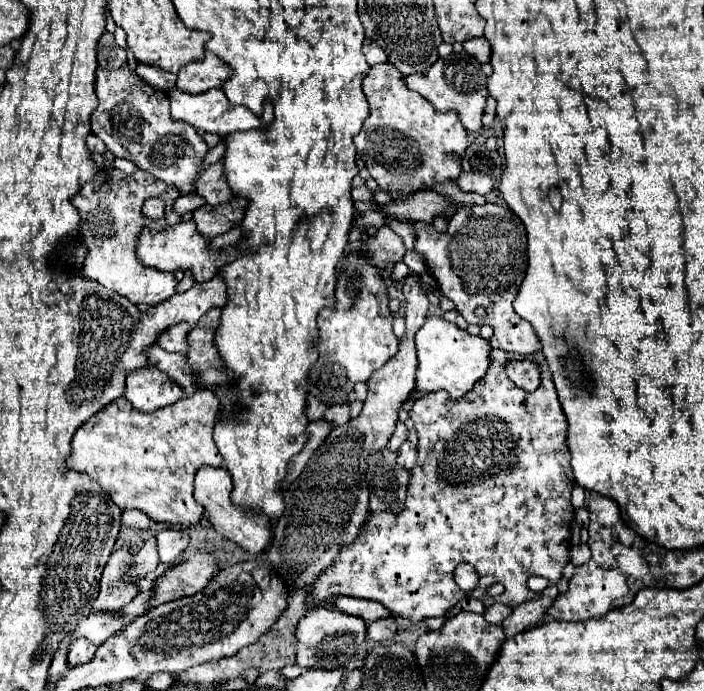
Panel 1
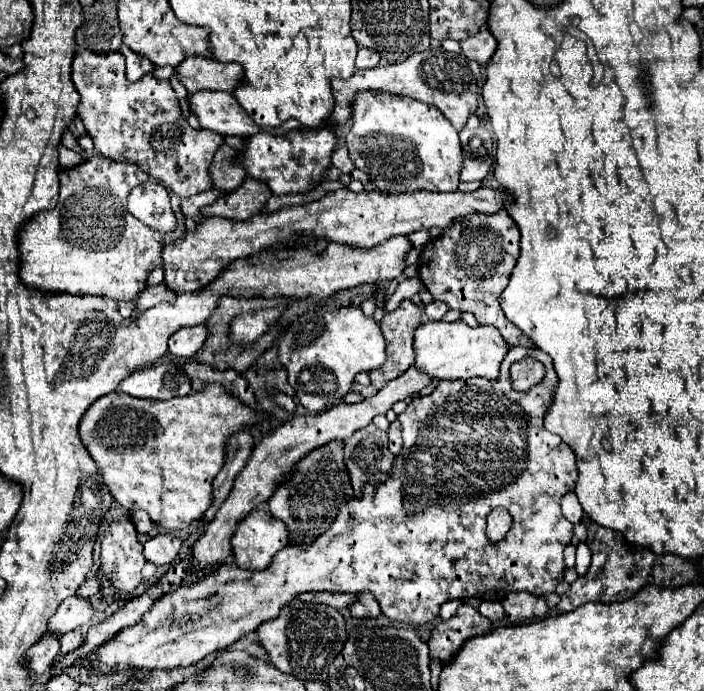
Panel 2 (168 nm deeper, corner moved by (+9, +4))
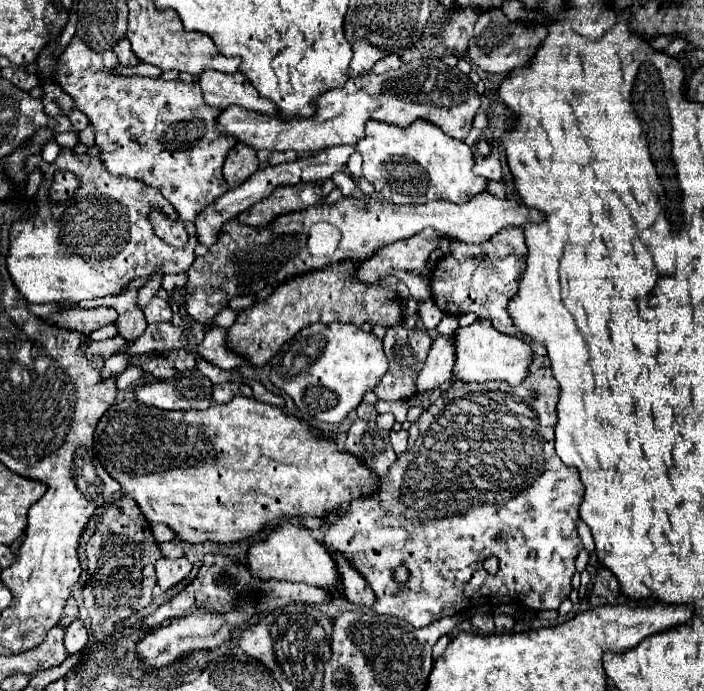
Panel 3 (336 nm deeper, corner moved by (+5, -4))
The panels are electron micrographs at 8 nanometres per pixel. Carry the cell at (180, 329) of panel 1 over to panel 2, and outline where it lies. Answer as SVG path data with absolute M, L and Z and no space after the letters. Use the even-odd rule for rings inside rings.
M186 326L174 332L168 340L168 348L172 356L178 358L190 358L206 340L206 326Z

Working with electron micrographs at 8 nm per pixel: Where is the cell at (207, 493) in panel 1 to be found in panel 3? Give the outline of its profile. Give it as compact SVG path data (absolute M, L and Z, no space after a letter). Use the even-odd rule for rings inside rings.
M292 522L282 524L278 530L268 534L264 542L256 542L248 550L248 568L254 578L260 580L288 580L304 582L310 586L324 588L332 594L340 590L340 572L336 570L334 558L324 550L324 546L306 528L298 528Z

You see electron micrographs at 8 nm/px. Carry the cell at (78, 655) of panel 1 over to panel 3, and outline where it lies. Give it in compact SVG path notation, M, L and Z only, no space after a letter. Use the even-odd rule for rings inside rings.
M76 618L68 628L66 628L66 634L64 634L64 646L70 654L74 652L82 652L88 644L88 630L84 626L84 622L80 618Z

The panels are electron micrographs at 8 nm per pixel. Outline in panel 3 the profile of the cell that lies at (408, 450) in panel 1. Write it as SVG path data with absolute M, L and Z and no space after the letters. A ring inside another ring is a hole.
M392 430L390 440L392 440L392 446L394 446L394 452L402 454L406 450L406 444L408 444L408 432L406 430L400 430L400 432Z

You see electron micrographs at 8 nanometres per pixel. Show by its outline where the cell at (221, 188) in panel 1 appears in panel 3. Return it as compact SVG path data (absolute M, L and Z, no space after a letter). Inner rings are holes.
M238 142L226 162L224 162L224 178L228 182L230 188L238 188L244 180L248 180L256 170L258 170L258 158L256 158L256 150L250 148L248 144Z

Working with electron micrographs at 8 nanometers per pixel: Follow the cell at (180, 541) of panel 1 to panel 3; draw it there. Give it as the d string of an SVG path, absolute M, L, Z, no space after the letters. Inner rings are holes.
M162 558L156 562L156 576L158 576L158 586L162 590L170 590L172 586L176 586L178 582L182 582L192 570L192 564L188 558L178 558L178 560L170 560L170 558Z

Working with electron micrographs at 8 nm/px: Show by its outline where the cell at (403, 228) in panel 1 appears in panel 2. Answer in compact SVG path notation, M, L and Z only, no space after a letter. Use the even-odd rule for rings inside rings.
M422 230L410 233L407 237L411 241L414 248L422 249L426 243L429 242L430 234L429 230Z

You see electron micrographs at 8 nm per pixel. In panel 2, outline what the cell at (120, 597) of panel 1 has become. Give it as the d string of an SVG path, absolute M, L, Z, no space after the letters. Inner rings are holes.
M74 594L74 596L70 596L68 600L64 600L60 604L56 614L48 622L48 630L64 634L64 632L74 630L78 626L88 626L96 612L98 610L92 606L90 598Z

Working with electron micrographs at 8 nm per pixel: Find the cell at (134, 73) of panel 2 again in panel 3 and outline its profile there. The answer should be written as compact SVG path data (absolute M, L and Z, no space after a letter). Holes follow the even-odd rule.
M120 40L118 46L114 48L114 54L116 54L118 60L120 60L122 64L126 64L126 66L136 66L136 64L138 64L138 58L134 56L128 40Z

